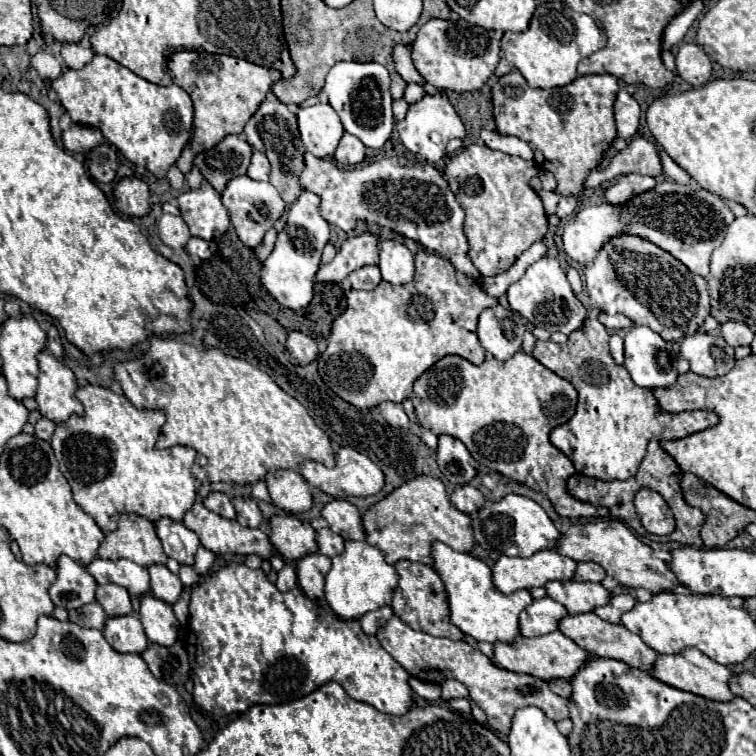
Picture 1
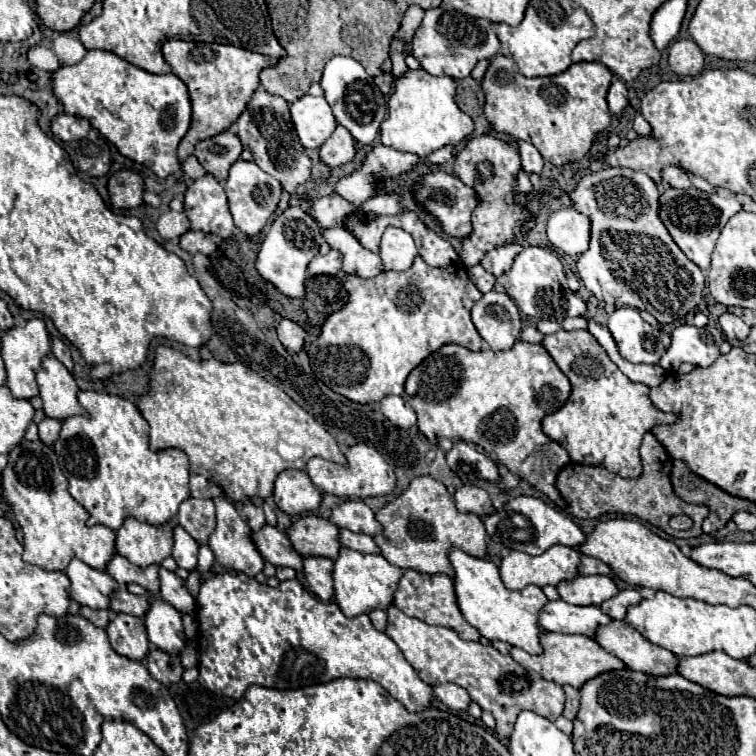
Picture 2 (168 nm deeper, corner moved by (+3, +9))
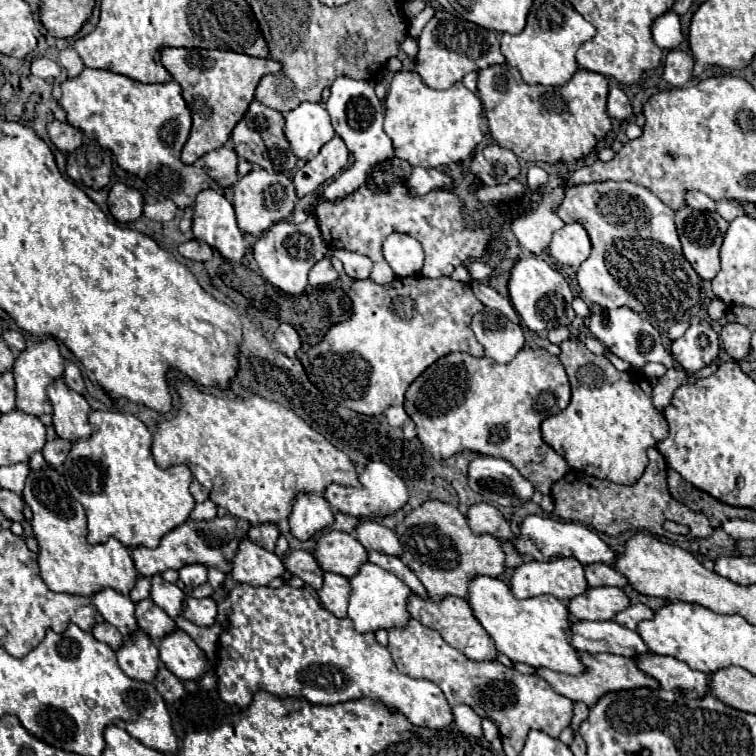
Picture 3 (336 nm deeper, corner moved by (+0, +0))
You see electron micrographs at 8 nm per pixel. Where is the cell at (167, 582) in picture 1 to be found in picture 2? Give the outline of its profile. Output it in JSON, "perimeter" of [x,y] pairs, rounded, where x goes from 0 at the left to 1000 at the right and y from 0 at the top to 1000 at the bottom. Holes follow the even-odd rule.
{"perimeter":[[[213,751],[210,767],[213,767],[213,791],[218,796],[224,796],[239,812],[258,812],[261,810],[258,788],[253,788],[250,780],[245,780],[245,770],[231,757]]]}

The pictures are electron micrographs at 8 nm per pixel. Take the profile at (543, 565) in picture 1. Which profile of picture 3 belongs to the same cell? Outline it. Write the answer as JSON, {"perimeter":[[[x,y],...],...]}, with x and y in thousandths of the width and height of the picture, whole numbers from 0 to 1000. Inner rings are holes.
{"perimeter":[[[746,737],[735,742],[696,742],[680,753],[677,787],[683,792],[698,792],[717,784],[733,787],[741,795],[751,795],[775,782],[775,763],[767,742]]]}

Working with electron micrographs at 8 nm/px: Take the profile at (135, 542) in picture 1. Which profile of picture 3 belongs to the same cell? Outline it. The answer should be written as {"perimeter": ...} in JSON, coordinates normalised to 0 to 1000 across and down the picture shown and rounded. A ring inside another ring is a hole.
{"perimeter":[[[294,681],[294,684],[286,684],[283,689],[265,689],[265,692],[249,687],[243,694],[220,705],[206,726],[183,721],[183,724],[175,724],[172,734],[180,747],[180,755],[188,763],[201,763],[201,761],[217,758],[220,753],[238,753],[249,745],[267,745],[272,750],[286,750],[302,758],[302,737],[312,731],[312,721],[323,708],[325,702],[312,694],[312,687],[307,681]]]}

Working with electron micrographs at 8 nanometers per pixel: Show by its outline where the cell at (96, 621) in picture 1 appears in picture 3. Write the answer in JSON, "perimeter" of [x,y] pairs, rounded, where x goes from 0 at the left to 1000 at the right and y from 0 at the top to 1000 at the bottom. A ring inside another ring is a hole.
{"perimeter":[[[130,824],[130,827],[124,827],[122,840],[124,840],[130,848],[143,851],[151,861],[153,861],[153,858],[161,853],[161,848],[164,848],[164,843],[159,840],[159,835],[156,835],[151,827],[143,827],[143,824]]]}

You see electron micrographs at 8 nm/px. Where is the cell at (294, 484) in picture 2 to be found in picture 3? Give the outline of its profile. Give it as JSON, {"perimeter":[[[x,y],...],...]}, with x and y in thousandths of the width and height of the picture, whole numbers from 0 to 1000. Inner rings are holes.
{"perimeter":[[[394,652],[386,663],[386,679],[381,684],[384,705],[405,716],[415,705],[439,694],[442,681],[437,676],[437,665],[423,652]]]}

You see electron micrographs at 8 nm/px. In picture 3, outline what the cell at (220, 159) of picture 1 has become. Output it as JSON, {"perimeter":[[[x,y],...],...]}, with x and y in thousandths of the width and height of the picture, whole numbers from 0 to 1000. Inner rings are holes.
{"perimeter":[[[291,194],[291,197],[283,197],[278,202],[272,202],[267,208],[267,216],[270,216],[270,226],[291,245],[291,247],[307,247],[312,239],[315,239],[315,226],[312,226],[312,218],[315,218],[315,205],[307,194]]]}

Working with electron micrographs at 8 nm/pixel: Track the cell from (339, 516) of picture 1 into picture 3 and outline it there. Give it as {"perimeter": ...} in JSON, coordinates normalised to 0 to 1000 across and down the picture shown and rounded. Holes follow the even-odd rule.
{"perimeter":[[[489,687],[476,689],[468,700],[468,710],[484,726],[497,726],[503,731],[513,731],[513,734],[524,734],[524,737],[529,737],[529,731],[532,731],[529,716],[524,713],[521,702],[508,697],[500,689],[489,689]]]}

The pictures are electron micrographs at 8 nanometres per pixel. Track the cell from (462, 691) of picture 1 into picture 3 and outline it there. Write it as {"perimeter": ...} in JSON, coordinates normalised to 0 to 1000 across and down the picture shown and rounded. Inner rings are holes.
{"perimeter":[[[603,933],[598,935],[598,943],[601,943],[601,959],[616,970],[616,972],[624,972],[624,975],[638,975],[638,951],[627,943],[627,938],[622,933]]]}

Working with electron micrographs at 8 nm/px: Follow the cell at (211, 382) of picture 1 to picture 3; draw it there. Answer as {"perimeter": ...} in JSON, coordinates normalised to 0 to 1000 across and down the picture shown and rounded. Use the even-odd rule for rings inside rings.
{"perimeter":[[[249,501],[233,504],[230,512],[238,522],[238,544],[228,557],[209,560],[201,586],[204,610],[214,620],[238,612],[249,615],[259,636],[278,647],[278,660],[288,671],[296,671],[307,684],[320,684],[331,694],[365,692],[384,681],[386,660],[397,649],[426,652],[437,639],[476,644],[468,612],[460,607],[460,602],[434,586],[386,541],[336,520],[307,528],[283,525],[265,517]]]}

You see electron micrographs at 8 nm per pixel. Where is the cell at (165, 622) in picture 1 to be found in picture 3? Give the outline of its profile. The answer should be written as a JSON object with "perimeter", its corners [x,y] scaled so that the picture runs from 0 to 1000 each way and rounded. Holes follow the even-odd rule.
{"perimeter":[[[230,832],[228,837],[217,840],[209,858],[217,880],[241,901],[267,896],[272,885],[272,866],[241,832]]]}

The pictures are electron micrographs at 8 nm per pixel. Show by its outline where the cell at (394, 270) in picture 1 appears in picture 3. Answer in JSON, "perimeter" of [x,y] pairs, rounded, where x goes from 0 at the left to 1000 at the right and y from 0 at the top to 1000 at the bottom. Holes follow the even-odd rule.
{"perimeter":[[[519,308],[508,319],[508,343],[513,345],[524,366],[548,366],[556,364],[561,348],[561,332],[548,313]]]}

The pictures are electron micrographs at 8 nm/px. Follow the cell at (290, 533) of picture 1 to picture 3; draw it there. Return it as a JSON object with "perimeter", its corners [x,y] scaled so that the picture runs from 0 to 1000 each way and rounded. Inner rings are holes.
{"perimeter":[[[434,700],[418,713],[415,739],[423,753],[439,755],[455,763],[466,763],[471,753],[484,742],[487,729],[463,705]]]}

